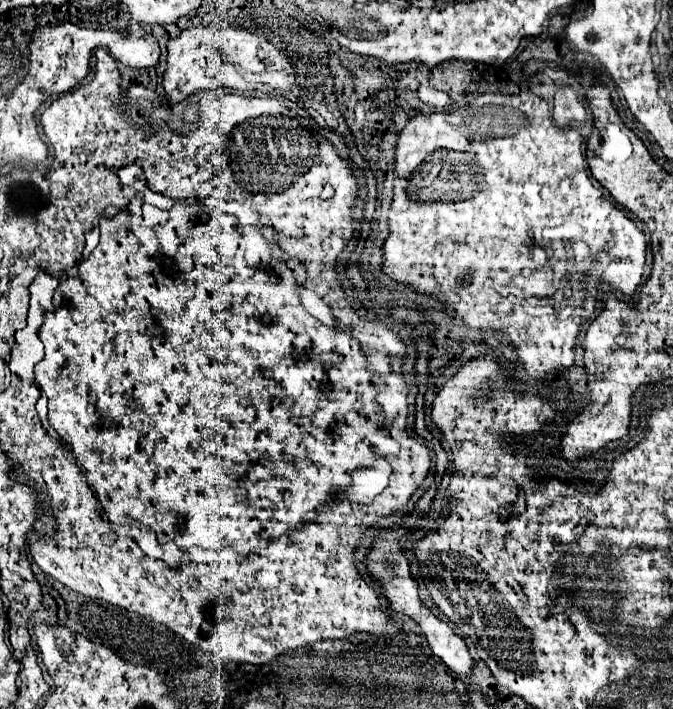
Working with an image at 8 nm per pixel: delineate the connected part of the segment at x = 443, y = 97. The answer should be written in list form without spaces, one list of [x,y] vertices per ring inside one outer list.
[[[419,85],[419,87],[415,89],[415,93],[417,93],[417,99],[421,99],[425,105],[435,107],[435,109],[439,109],[439,111],[451,105],[449,95],[447,95],[447,93],[443,93],[443,91],[437,91],[437,89],[433,89],[433,87]]]

